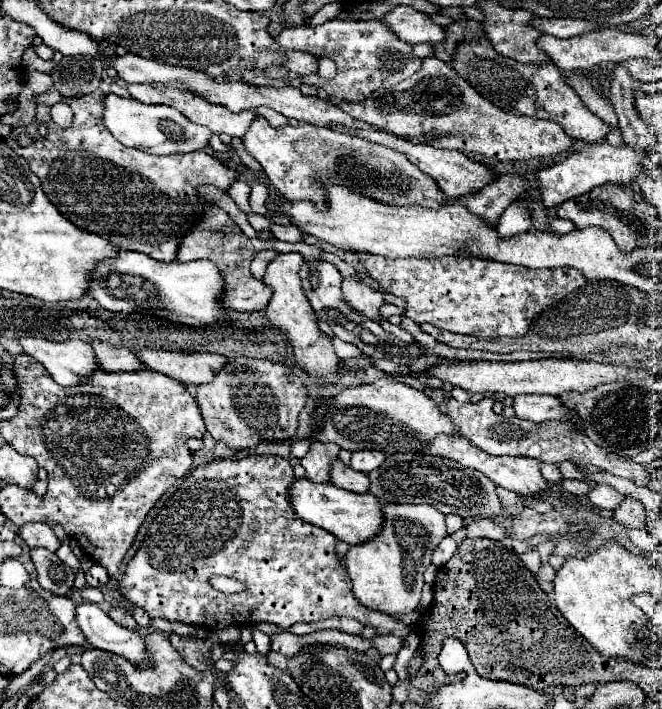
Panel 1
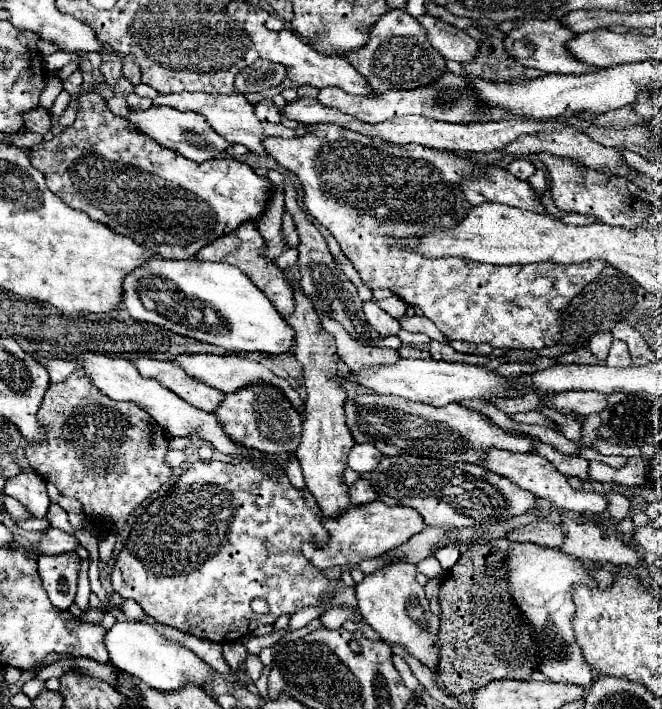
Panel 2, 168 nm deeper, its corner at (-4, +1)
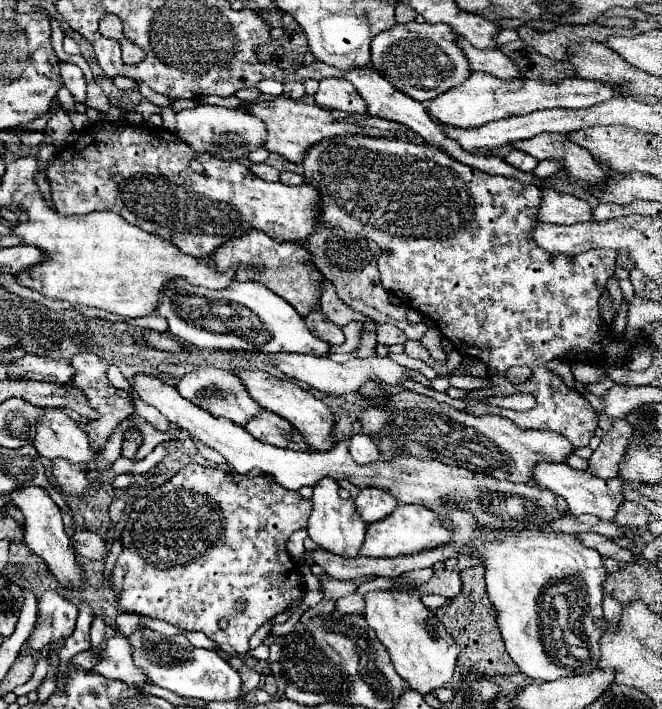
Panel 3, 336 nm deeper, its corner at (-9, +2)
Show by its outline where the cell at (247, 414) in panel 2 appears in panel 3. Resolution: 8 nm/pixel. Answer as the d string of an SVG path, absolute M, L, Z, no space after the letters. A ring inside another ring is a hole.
M263 411L259 417L251 419L247 423L247 431L255 439L275 445L275 447L311 451L311 447L305 443L305 439L299 435L299 431L291 423L287 423L283 417L277 417L271 411Z

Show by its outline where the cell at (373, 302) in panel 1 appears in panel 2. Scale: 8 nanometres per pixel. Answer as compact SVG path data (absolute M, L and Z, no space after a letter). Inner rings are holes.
M374 300L364 302L364 314L366 314L368 324L370 324L376 332L380 332L382 336L398 334L398 330L400 330L400 322L394 320L390 314L386 314Z

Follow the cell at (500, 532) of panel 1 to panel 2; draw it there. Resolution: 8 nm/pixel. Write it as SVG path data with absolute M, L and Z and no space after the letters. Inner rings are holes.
M538 520L536 524L528 524L524 528L516 528L516 532L508 532L506 540L514 542L532 542L532 544L548 544L548 546L562 546L562 526L554 526L548 520Z

